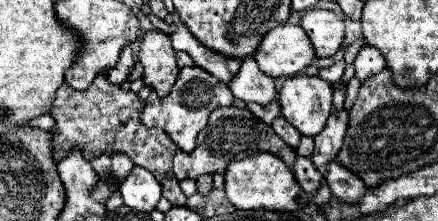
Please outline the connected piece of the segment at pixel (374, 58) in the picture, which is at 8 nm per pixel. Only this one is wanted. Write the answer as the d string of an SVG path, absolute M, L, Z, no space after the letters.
M363 46L353 62L355 66L355 78L359 82L369 80L369 76L375 76L377 72L381 72L385 68L385 58L381 56L381 52L377 48L371 46Z

